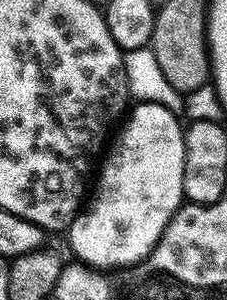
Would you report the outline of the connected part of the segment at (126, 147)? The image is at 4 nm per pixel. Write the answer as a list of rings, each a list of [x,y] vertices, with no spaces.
[[[135,102],[129,108],[118,140],[109,144],[97,168],[96,182],[88,202],[68,229],[75,260],[85,263],[87,267],[121,269],[139,263],[148,257],[148,253],[152,253],[170,219],[184,202],[184,127],[178,122],[179,116],[164,109],[164,105]]]

